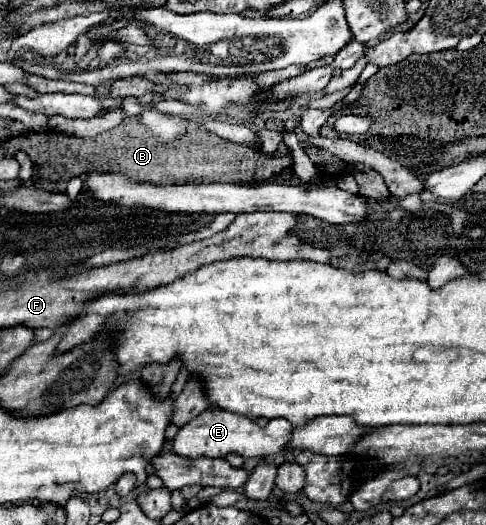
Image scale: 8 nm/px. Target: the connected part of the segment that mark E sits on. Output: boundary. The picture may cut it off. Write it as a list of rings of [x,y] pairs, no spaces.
[[[208,407],[194,421],[180,427],[176,437],[172,439],[172,445],[174,445],[174,453],[180,457],[186,457],[186,459],[226,457],[228,453],[238,453],[244,459],[268,457],[268,455],[282,453],[288,447],[288,443],[292,439],[292,431],[294,431],[294,427],[286,419],[274,419],[266,427],[260,427],[250,417]]]

